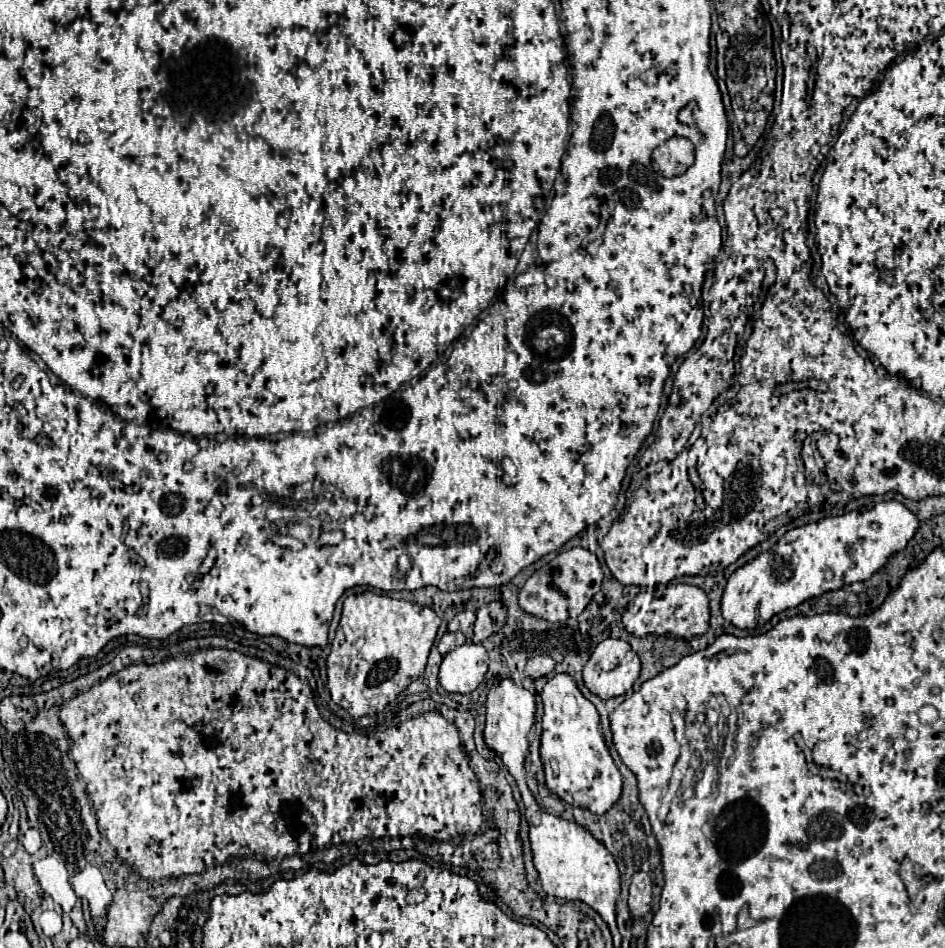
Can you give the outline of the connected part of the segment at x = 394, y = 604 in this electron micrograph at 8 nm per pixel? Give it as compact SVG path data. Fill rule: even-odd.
M370 590L348 596L332 642L332 652L326 660L332 700L352 718L382 712L388 702L424 672L438 626L440 618L428 606L394 600Z

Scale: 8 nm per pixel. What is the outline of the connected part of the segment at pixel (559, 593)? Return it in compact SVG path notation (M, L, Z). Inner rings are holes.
M572 548L566 552L560 552L554 560L544 564L540 570L536 570L520 590L520 608L528 614L534 614L538 618L544 618L548 622L562 622L568 618L576 618L582 614L582 610L588 606L592 596L600 590L602 584L602 568L596 558L586 548Z

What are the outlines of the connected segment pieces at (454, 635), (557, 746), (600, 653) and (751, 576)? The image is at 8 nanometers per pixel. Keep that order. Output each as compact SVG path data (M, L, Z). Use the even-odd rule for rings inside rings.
M446 632L438 642L438 652L448 654L450 650L454 650L456 646L460 646L464 642L466 642L466 638L462 636L462 632Z
M566 672L554 674L542 688L542 742L540 758L544 766L546 786L564 802L588 808L594 814L610 810L622 792L622 776L604 744L600 732L600 714L596 706L584 698L574 678Z
M620 638L602 640L584 666L584 684L604 700L630 692L638 676L640 658Z
M898 500L876 502L864 512L828 516L792 528L770 550L760 552L728 578L722 594L722 616L736 628L752 630L764 626L774 614L794 608L808 598L852 582L864 582L878 572L894 552L908 544L916 528L916 514Z

